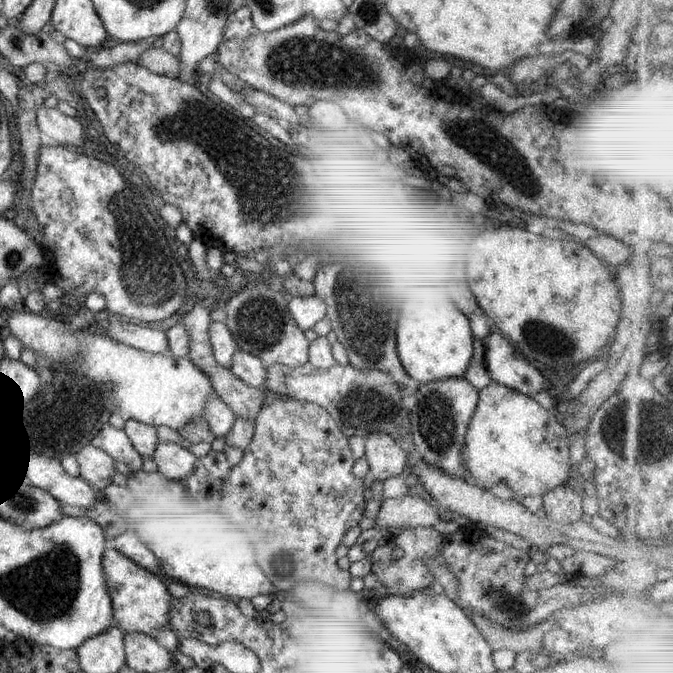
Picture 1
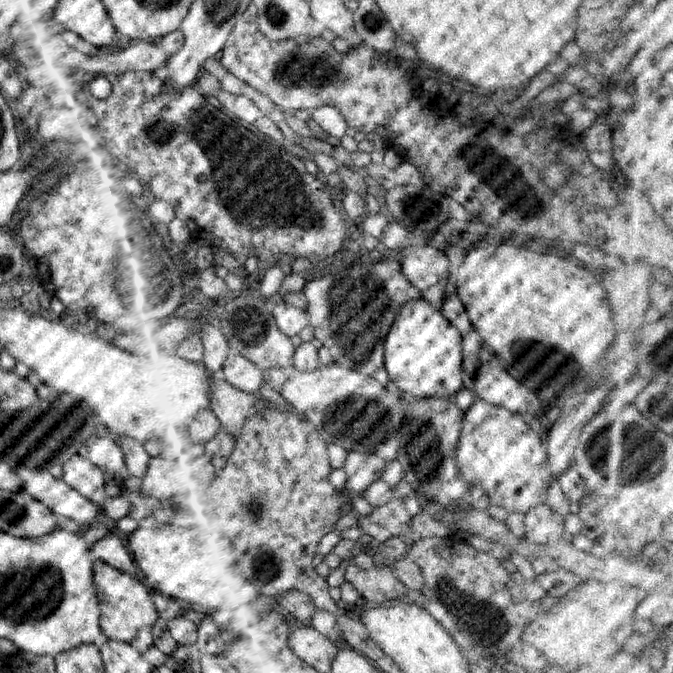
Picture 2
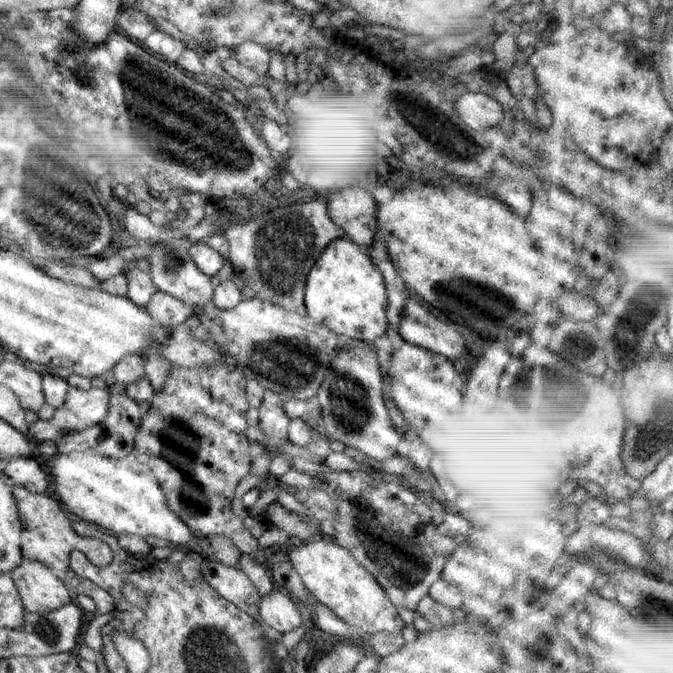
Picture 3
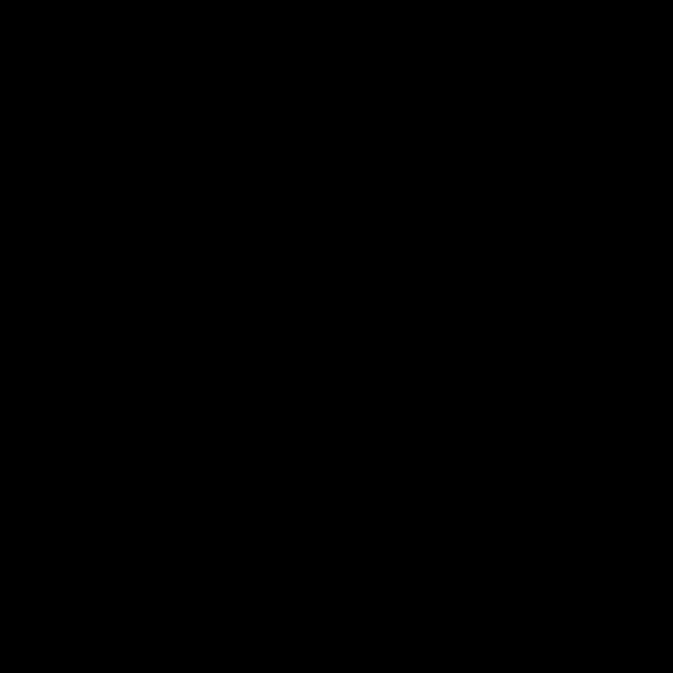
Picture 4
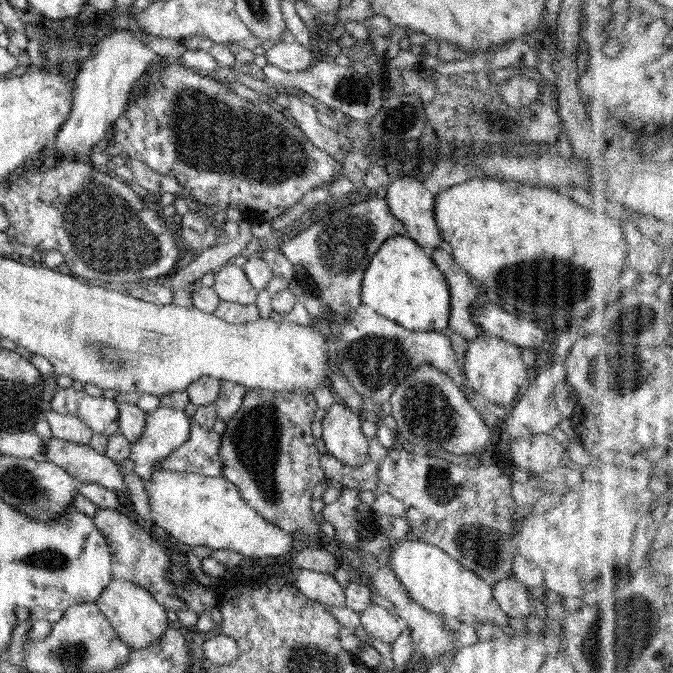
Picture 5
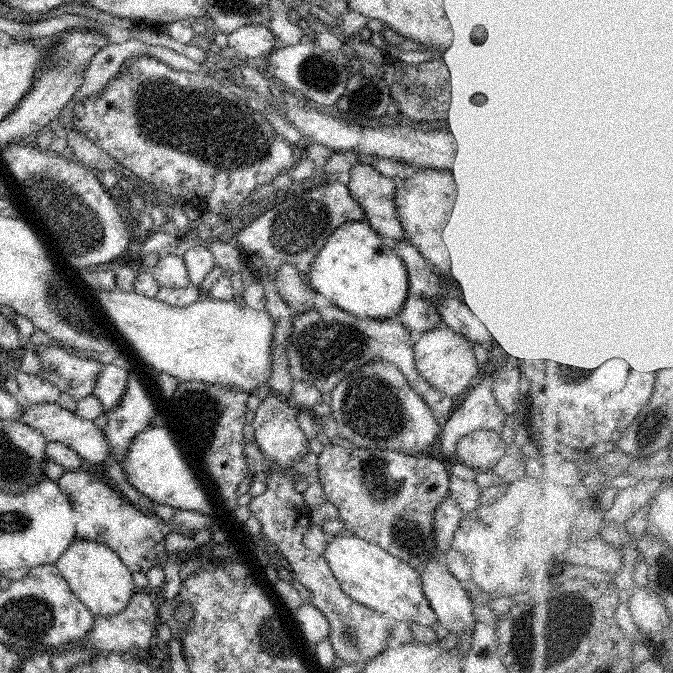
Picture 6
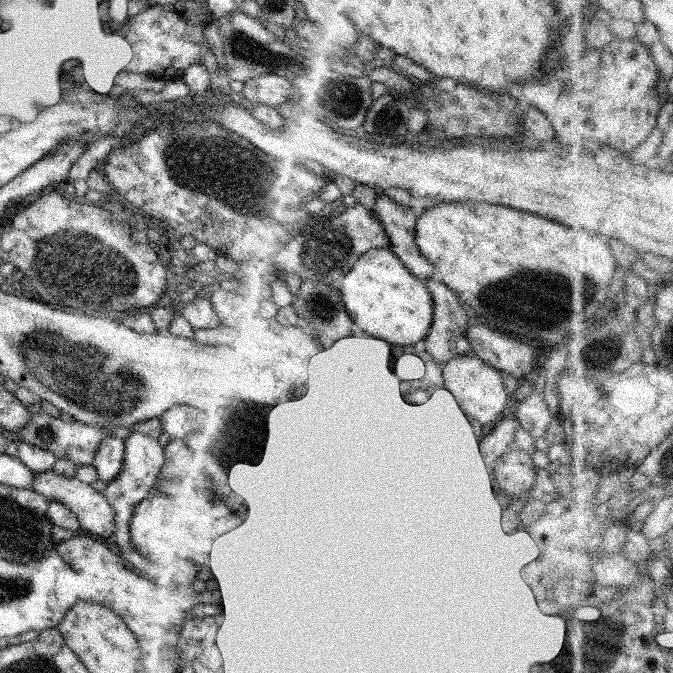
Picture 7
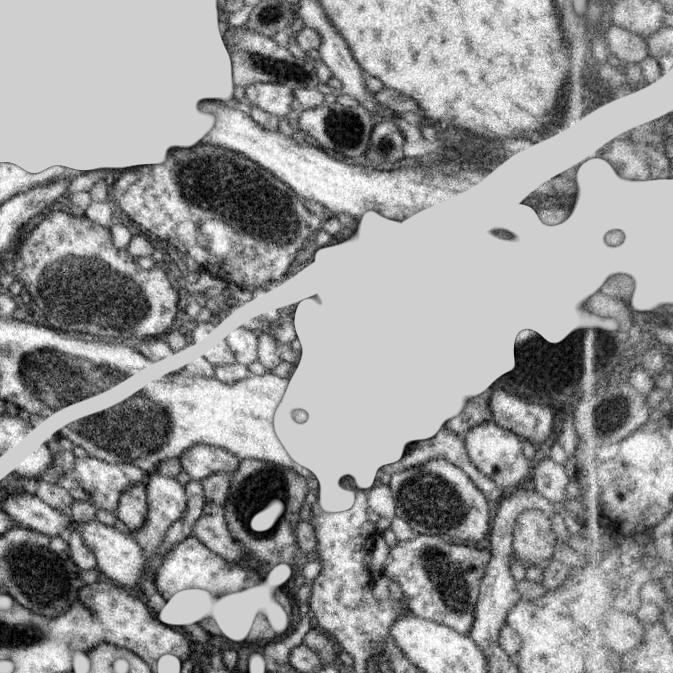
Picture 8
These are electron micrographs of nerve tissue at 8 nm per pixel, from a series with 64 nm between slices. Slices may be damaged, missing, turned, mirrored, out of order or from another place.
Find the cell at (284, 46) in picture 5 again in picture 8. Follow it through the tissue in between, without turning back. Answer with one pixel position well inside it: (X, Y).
(278, 99)

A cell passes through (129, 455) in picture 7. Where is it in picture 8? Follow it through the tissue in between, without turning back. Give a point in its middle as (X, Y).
(167, 498)

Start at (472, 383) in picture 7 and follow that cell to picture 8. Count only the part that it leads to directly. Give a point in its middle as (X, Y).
(498, 453)

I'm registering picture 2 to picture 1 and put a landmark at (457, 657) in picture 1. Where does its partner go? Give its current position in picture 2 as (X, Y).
(430, 669)

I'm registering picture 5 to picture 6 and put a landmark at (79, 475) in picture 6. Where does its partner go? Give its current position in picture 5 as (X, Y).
(113, 515)

